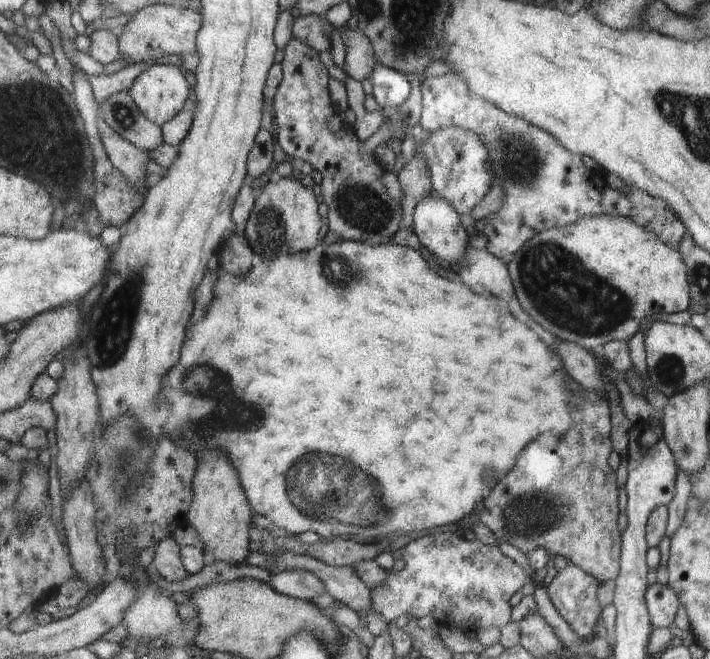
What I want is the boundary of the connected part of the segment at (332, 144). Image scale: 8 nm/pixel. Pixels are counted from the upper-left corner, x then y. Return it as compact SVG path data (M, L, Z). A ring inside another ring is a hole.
M292 38L284 48L284 58L281 63L283 78L277 88L276 94L272 99L274 113L278 122L278 137L282 150L293 158L307 162L313 169L318 170L322 175L321 193L324 202L325 214L329 223L328 233L323 238L326 244L332 242L342 242L342 240L352 240L354 242L364 242L370 246L380 246L380 244L390 243L390 238L402 227L402 205L386 190L382 184L382 166L378 163L373 152L362 152L360 148L364 142L352 134L349 129L341 129L338 132L332 132L328 126L328 118L336 114L334 104L330 100L328 92L328 82L330 76L320 64L316 52L304 42Z

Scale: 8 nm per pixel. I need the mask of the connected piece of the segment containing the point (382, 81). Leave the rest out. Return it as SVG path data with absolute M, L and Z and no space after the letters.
M377 62L371 72L371 80L374 100L382 109L397 108L410 96L410 83L405 75L382 66L380 62Z

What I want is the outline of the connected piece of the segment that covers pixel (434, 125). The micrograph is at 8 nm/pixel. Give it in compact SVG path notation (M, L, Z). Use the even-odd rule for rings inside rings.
M456 72L426 78L424 82L421 82L421 92L423 107L418 125L421 133L438 132L440 128L458 126L462 130L470 130L477 134L485 144L486 150L489 151L490 166L494 168L494 176L496 176L494 182L499 183L504 190L504 206L498 212L492 212L480 219L475 226L477 231L488 237L487 249L492 256L508 263L512 260L513 254L524 248L526 241L538 233L554 227L573 225L584 216L608 214L624 217L632 214L632 202L628 202L628 196L610 188L602 180L599 172L584 165L581 155L572 154L552 134L538 126L532 126L524 118L504 114L497 106L482 98L472 98L468 84Z

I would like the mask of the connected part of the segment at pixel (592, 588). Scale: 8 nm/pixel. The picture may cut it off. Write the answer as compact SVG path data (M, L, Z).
M571 564L558 571L546 587L546 592L550 596L550 602L552 602L559 615L569 624L574 634L579 638L587 639L592 636L592 630L595 629L594 624L596 624L598 616L602 614L604 606L596 598L600 585L593 575L586 574L576 564Z

